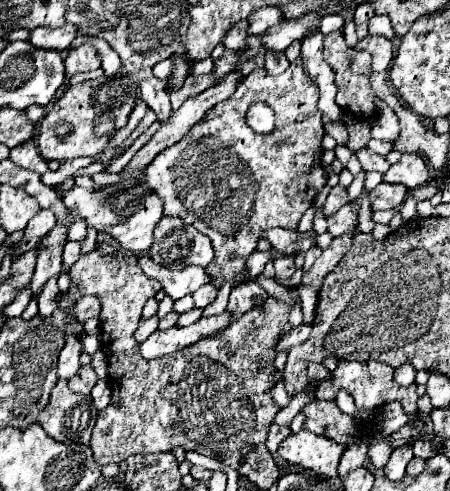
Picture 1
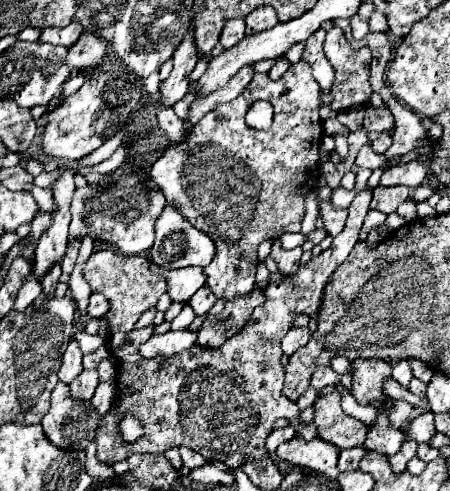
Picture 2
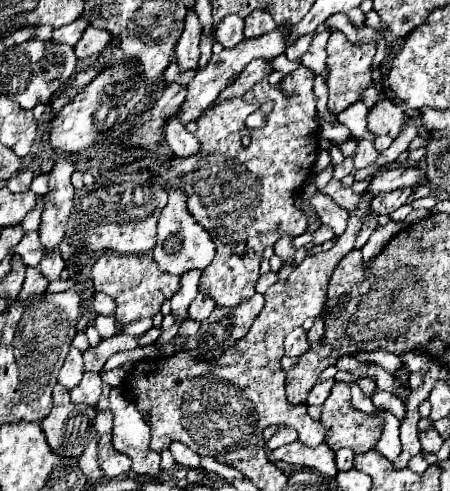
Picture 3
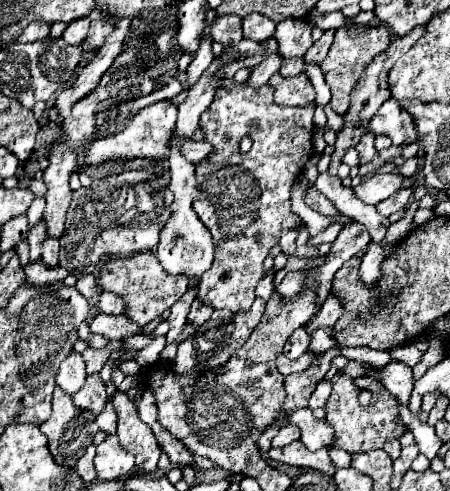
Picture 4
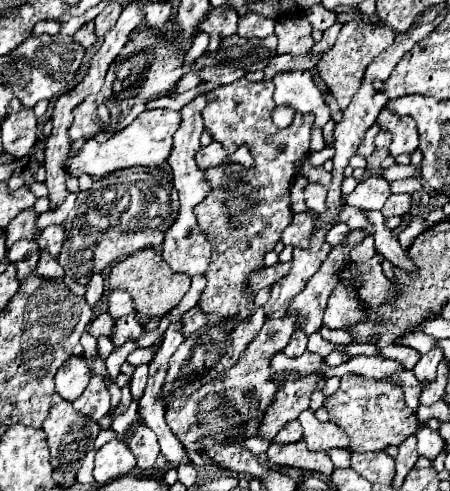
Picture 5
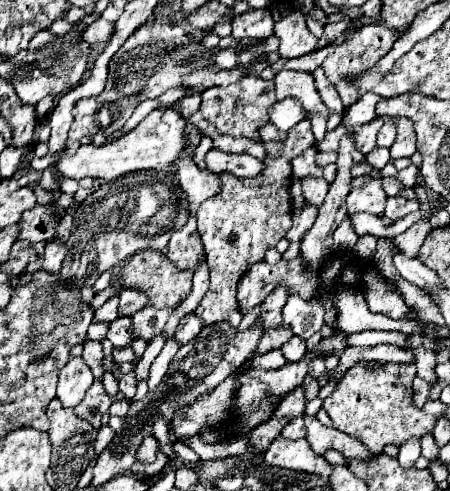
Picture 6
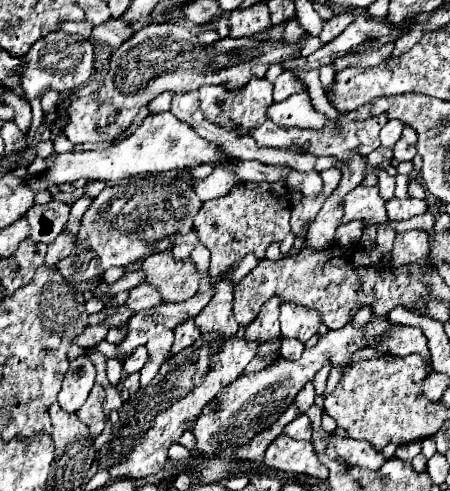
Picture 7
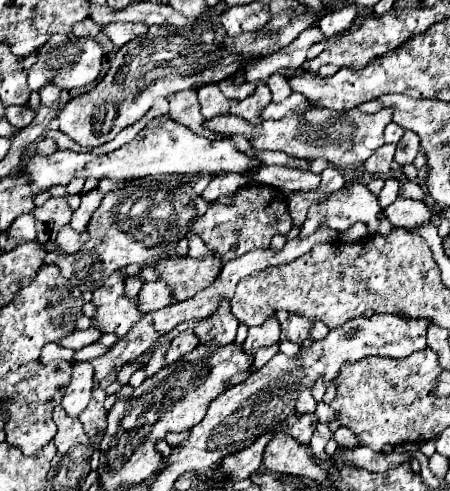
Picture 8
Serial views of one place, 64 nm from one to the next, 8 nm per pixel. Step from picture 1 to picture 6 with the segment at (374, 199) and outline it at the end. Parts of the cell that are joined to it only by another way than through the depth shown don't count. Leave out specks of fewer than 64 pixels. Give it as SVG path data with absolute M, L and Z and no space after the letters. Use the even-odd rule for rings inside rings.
M394 196L394 198L388 198L388 204L386 204L386 216L390 220L400 220L404 218L406 214L410 212L416 212L420 208L420 202L418 200L408 200L408 198L400 198L400 196Z

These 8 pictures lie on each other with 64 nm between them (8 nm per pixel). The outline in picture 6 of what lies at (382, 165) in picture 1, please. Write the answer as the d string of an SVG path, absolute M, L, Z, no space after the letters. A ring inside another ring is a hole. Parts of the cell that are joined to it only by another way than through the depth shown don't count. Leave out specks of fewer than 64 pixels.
M376 118L376 120L362 124L362 126L356 126L356 128L352 128L352 132L348 132L352 136L358 152L368 154L372 148L376 148L376 134L382 128L382 124L384 124L384 120Z

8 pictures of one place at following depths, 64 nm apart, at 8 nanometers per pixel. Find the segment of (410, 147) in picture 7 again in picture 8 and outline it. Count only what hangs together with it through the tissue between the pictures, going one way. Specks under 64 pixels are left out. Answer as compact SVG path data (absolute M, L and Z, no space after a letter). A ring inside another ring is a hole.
M406 132L402 136L402 140L398 142L398 148L396 148L396 162L400 166L406 166L406 164L412 164L414 158L416 158L416 152L420 148L420 142L418 142L418 136L414 132Z

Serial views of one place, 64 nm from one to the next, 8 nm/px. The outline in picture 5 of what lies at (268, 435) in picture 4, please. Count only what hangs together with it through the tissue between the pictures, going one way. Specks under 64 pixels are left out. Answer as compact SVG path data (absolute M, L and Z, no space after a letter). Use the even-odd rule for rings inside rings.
M251 437L244 440L244 446L255 455L265 453L270 444L267 440L262 440L259 437Z

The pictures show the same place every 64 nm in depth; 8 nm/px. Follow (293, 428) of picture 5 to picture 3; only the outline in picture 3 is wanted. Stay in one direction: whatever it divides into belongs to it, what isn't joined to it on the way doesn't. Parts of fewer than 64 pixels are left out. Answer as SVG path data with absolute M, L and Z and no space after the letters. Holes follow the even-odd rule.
M280 428L270 440L268 440L268 450L276 450L276 448L280 448L280 446L284 446L284 444L290 444L290 442L294 442L298 438L298 432L296 430L292 430L292 428Z

